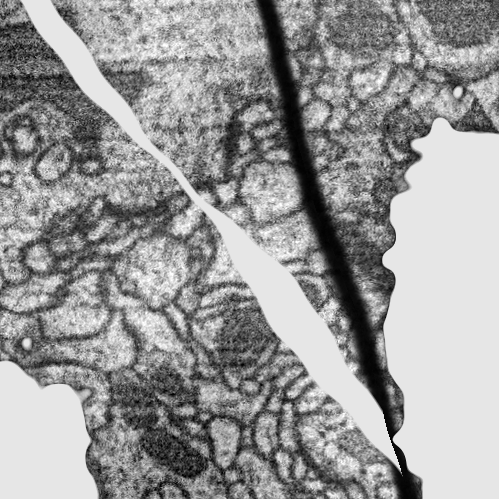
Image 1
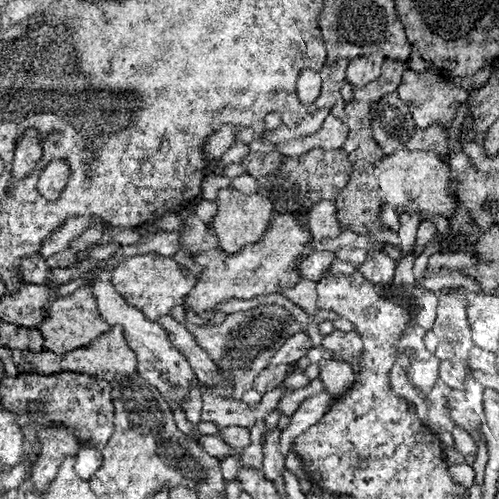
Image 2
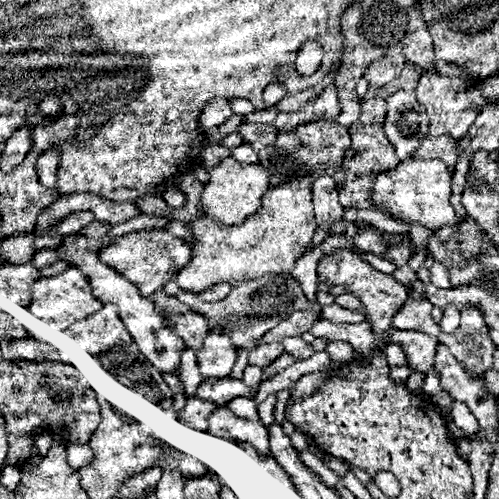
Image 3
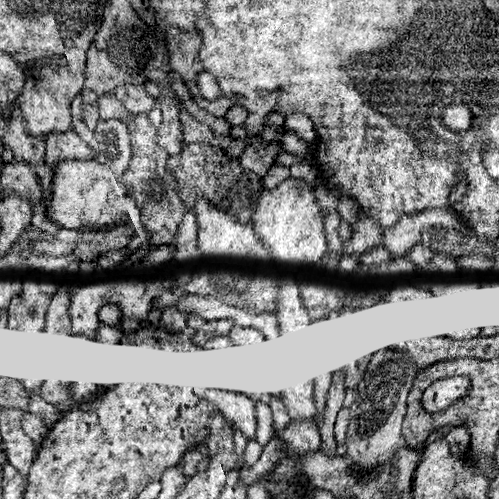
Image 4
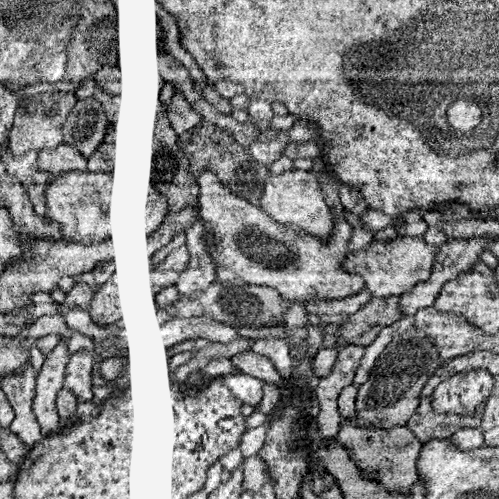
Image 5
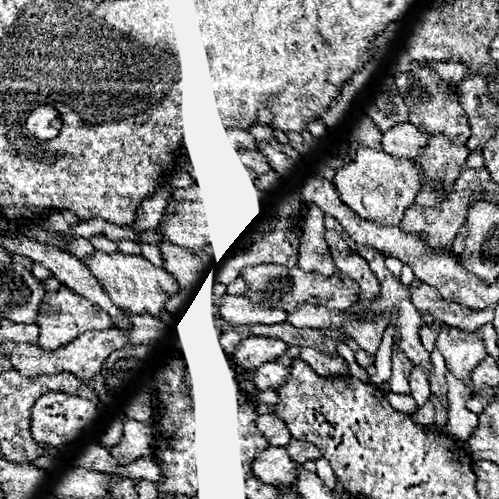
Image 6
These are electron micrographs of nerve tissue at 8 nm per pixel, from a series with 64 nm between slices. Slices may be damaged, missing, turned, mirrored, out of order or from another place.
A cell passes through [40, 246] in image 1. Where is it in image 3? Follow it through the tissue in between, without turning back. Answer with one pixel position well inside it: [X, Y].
[19, 250]

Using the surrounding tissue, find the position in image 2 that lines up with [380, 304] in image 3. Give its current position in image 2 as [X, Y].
[379, 331]

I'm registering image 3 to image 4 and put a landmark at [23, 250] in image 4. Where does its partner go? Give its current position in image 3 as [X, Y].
[477, 251]

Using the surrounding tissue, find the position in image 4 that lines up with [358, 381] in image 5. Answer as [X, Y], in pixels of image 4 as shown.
[350, 401]

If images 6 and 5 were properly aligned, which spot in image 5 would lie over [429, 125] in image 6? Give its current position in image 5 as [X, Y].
[45, 145]

